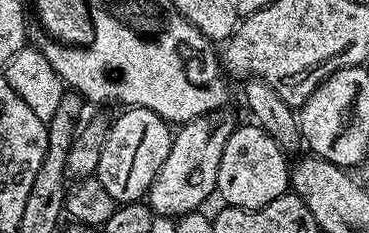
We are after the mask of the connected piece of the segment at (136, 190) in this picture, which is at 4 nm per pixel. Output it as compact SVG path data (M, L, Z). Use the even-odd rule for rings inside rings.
M142 106L125 108L120 113L117 119L112 119L95 176L114 200L124 204L142 201L148 195L157 173L163 168L163 160L167 160L171 152L175 134L170 123Z

